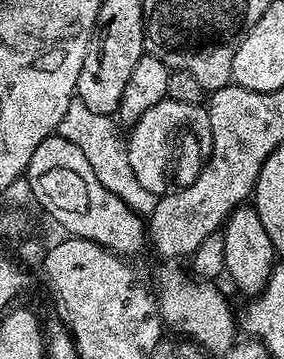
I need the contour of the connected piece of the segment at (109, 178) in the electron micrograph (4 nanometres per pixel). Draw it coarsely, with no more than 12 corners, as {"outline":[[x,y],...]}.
{"outline":[[76,97],[57,133],[81,149],[97,181],[140,217],[157,197],[141,189],[126,142],[108,116]]}

